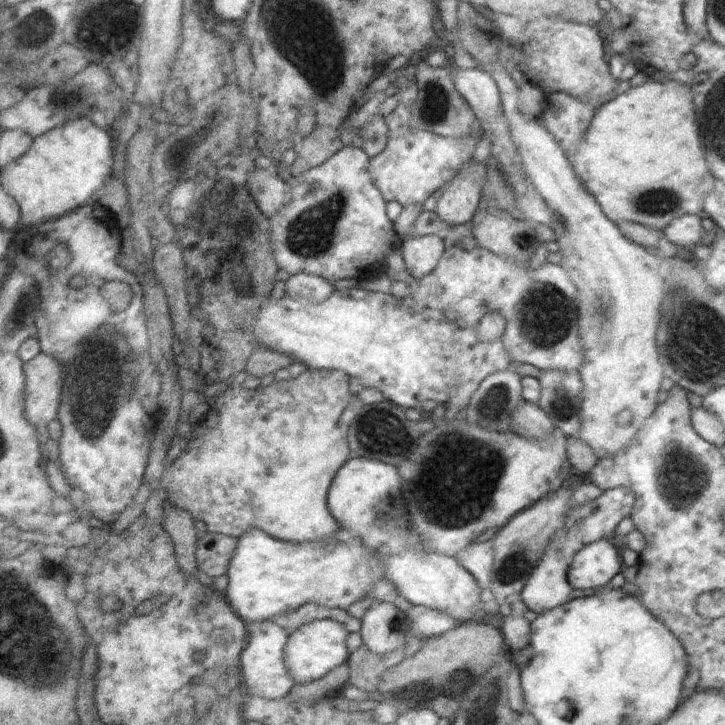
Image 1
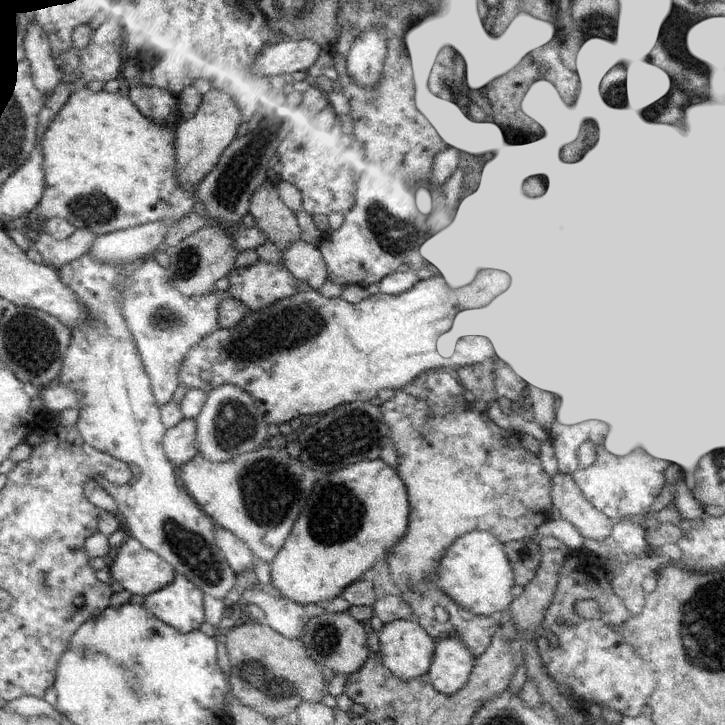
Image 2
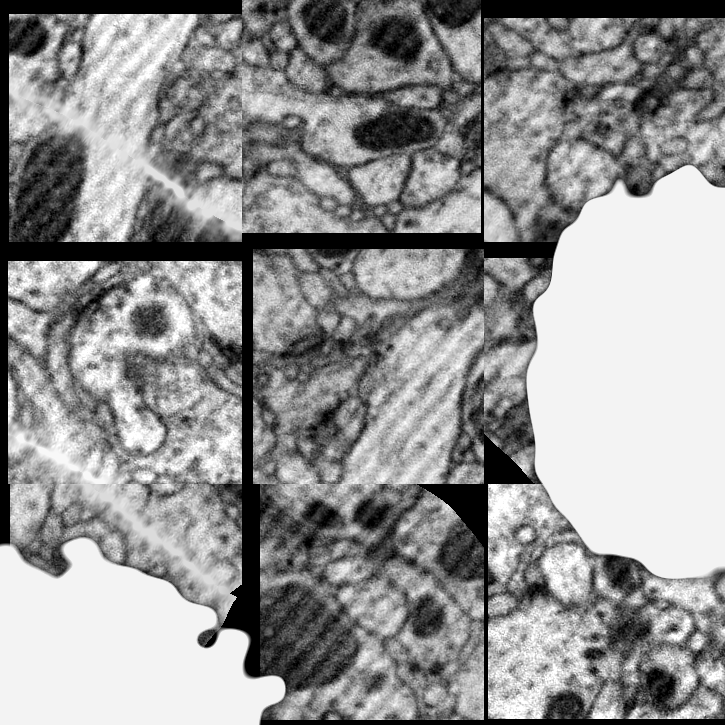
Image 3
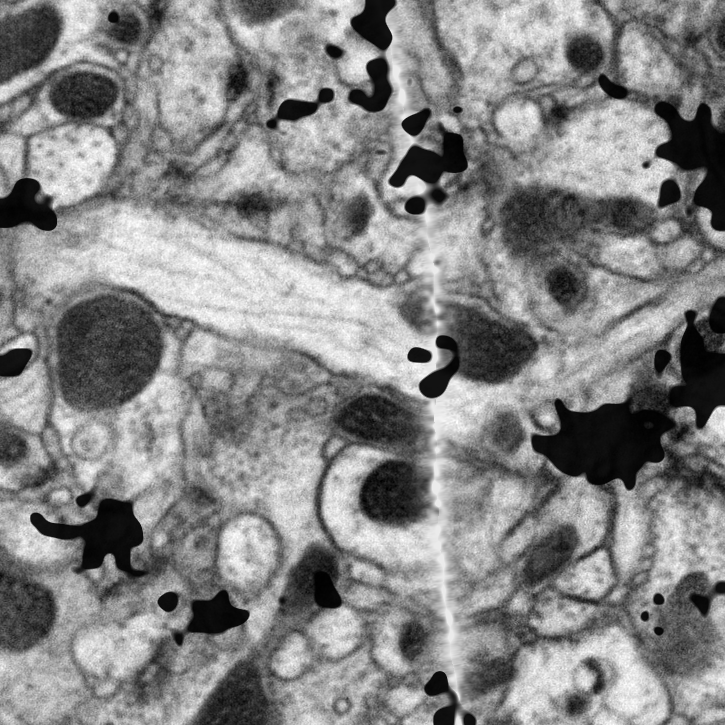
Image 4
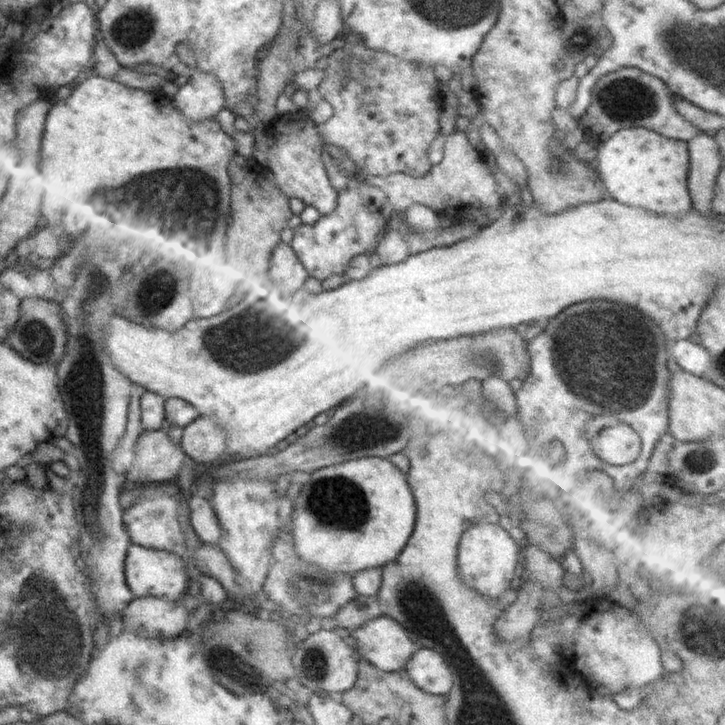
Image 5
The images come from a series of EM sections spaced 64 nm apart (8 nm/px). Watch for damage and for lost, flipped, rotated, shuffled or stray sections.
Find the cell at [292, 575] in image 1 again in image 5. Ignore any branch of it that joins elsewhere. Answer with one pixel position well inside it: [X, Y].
[488, 556]

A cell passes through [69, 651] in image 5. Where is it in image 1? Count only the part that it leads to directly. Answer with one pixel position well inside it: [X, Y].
[682, 488]

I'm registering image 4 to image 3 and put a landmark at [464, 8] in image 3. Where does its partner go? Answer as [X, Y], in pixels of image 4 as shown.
[403, 514]

